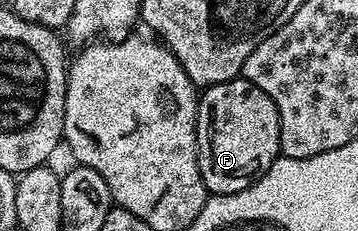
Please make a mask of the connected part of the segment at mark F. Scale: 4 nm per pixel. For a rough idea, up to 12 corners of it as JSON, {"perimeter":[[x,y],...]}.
{"perimeter":[[251,81],[197,102],[206,193],[247,190],[281,150],[275,102]]}

